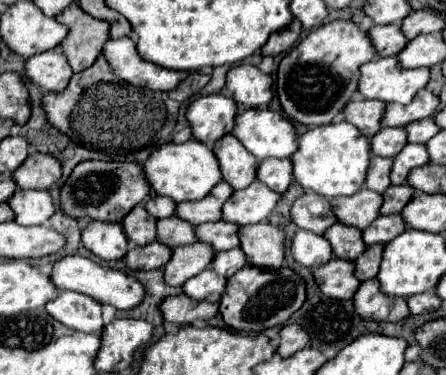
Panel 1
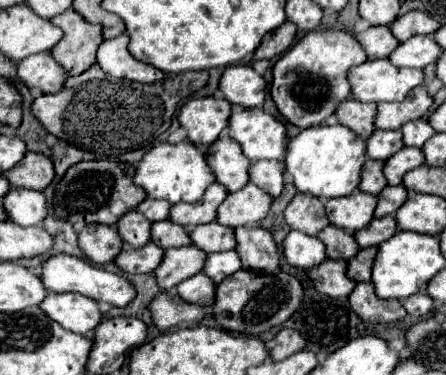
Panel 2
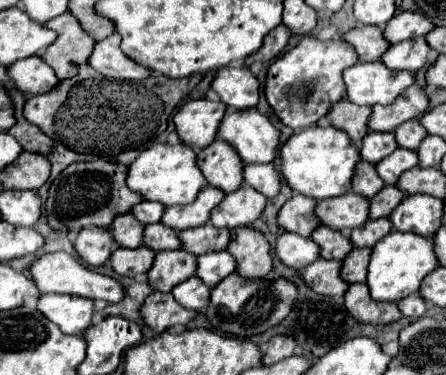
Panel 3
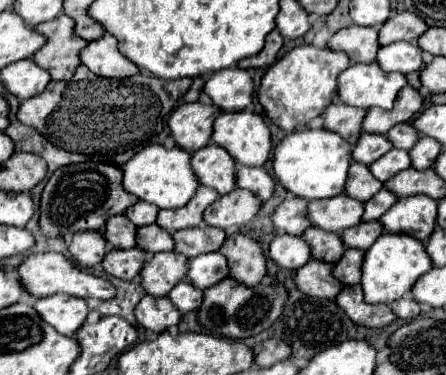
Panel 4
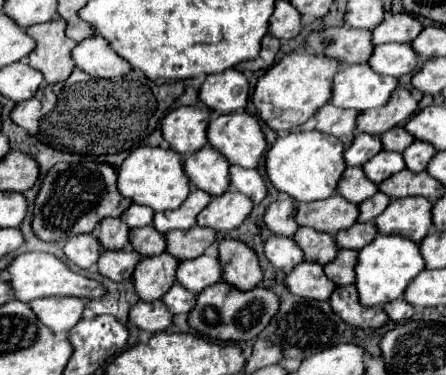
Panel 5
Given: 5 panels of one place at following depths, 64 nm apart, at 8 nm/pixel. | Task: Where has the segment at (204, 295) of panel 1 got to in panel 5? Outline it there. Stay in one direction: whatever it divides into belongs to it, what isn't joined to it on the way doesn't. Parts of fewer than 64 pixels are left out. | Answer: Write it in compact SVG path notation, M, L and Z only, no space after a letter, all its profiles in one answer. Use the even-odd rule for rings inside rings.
M174 284L162 298L162 302L168 306L168 310L172 314L182 314L182 312L190 312L196 304L196 294L188 292L182 284Z

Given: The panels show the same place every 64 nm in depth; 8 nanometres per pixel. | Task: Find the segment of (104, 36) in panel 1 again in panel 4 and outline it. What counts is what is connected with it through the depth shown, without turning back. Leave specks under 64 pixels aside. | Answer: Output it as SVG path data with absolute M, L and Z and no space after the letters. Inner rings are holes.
M60 14L56 20L44 22L36 30L42 32L48 42L32 56L32 60L48 70L52 80L70 80L80 66L80 52L88 44L84 38L74 34L74 20Z

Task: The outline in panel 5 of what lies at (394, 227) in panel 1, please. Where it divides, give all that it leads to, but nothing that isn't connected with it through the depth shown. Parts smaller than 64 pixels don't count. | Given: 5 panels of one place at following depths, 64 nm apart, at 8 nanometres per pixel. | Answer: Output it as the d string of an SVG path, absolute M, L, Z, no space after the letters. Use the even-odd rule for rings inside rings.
M356 222L354 226L350 226L346 230L340 230L334 238L336 238L340 248L360 250L360 248L368 246L376 234L378 234L378 228L376 228L374 222L366 222L366 224Z

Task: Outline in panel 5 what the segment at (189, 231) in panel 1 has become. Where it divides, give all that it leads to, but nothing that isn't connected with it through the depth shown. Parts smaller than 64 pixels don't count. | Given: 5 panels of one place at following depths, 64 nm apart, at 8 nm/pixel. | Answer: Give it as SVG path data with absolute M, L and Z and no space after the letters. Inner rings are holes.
M144 226L144 228L132 228L130 232L130 242L132 248L142 254L142 256L154 256L154 254L162 254L166 252L166 240L164 234L152 230L152 226Z

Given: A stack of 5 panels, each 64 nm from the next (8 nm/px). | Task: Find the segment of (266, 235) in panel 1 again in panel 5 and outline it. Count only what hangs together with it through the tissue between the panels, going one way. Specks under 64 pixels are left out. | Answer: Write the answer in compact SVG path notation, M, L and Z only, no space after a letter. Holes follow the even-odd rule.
M234 238L220 240L220 262L224 268L222 280L238 290L252 290L262 280L258 256L244 242Z

